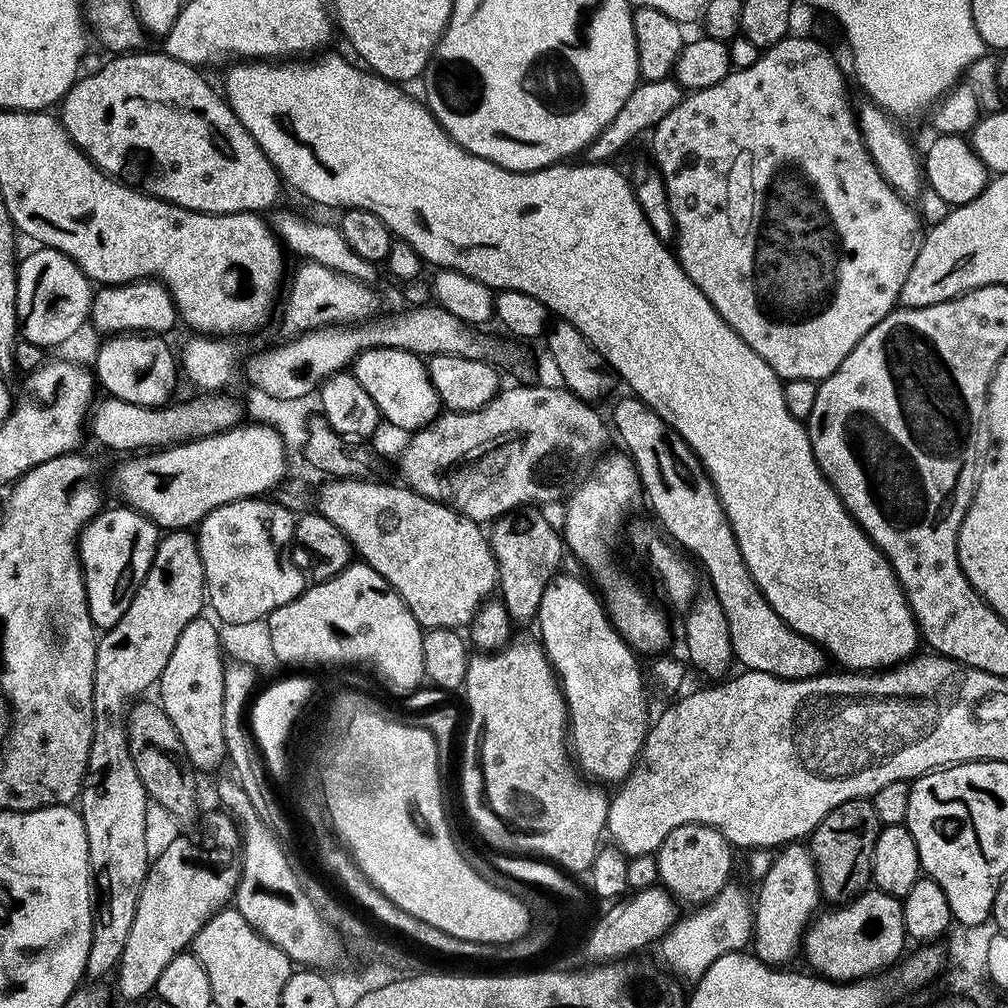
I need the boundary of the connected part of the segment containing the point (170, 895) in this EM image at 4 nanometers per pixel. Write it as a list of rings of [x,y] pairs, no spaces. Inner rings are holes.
[[[219,810],[220,812],[208,812],[204,817],[201,815],[200,829],[197,830],[196,836],[180,836],[177,840],[172,840],[160,852],[160,857],[151,861],[148,873],[144,879],[144,885],[140,888],[140,897],[136,903],[136,913],[134,914],[133,925],[130,926],[129,937],[126,938],[125,949],[122,950],[121,958],[118,967],[115,969],[114,977],[116,976],[116,988],[120,991],[120,996],[124,1000],[136,1000],[139,996],[147,997],[149,993],[155,989],[158,982],[158,974],[166,966],[166,962],[170,962],[177,954],[185,951],[191,945],[192,940],[198,934],[198,930],[212,917],[213,912],[219,912],[235,897],[236,886],[240,882],[241,856],[242,856],[242,837],[240,829],[233,817],[227,811]]]

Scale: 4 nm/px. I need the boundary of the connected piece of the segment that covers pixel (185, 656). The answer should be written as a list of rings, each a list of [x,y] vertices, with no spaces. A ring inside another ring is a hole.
[[[204,619],[192,620],[182,630],[174,654],[170,654],[170,662],[166,662],[166,670],[162,670],[158,681],[158,703],[170,722],[174,722],[188,762],[196,770],[216,768],[226,760],[222,736],[223,682],[218,678],[218,666],[216,670],[217,625]]]

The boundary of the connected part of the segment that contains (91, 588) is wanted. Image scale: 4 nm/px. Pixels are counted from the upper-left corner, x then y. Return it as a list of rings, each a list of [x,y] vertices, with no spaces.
[[[105,507],[97,512],[80,529],[78,541],[89,614],[96,628],[100,630],[113,628],[118,618],[126,614],[142,578],[146,578],[152,559],[156,557],[156,523],[132,508],[119,507]]]

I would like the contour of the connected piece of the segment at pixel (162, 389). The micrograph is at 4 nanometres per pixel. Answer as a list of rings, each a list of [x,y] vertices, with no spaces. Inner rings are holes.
[[[129,332],[112,334],[105,340],[108,341],[96,352],[94,373],[99,387],[104,387],[111,399],[147,408],[159,408],[173,399],[176,376],[178,380],[178,360],[168,349],[163,335]]]

